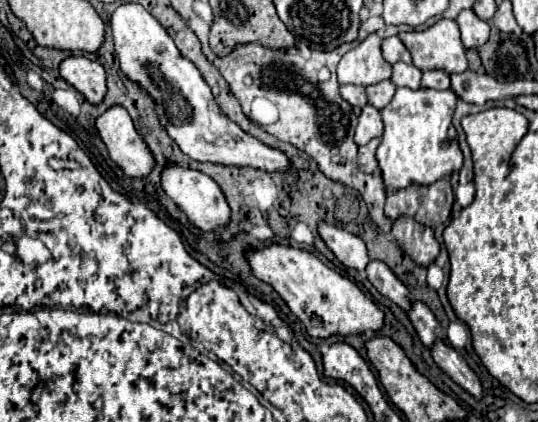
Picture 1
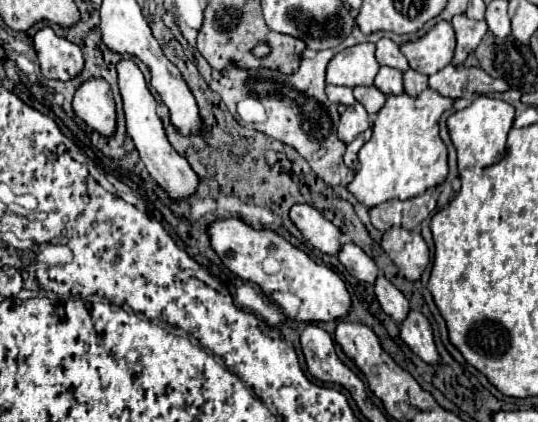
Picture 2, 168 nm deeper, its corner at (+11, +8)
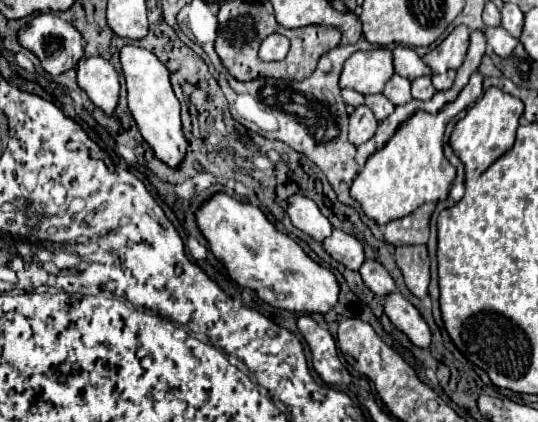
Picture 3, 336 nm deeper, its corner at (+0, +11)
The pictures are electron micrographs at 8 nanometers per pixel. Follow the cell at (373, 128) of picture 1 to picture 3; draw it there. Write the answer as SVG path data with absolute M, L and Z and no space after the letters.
M358 106L350 114L350 134L348 134L350 142L356 146L364 144L366 140L370 140L374 136L376 126L378 126L378 122L376 122L372 110L368 106Z

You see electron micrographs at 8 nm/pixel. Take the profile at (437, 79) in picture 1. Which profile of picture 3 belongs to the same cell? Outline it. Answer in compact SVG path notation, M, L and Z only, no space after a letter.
M420 76L412 82L412 98L430 100L434 94L436 94L436 88L432 86L432 76Z

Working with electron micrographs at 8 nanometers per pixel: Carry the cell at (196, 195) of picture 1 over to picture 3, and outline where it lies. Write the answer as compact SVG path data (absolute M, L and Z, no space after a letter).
M132 44L120 50L120 62L128 88L128 108L138 124L142 138L152 146L158 160L170 168L180 168L186 156L186 138L180 124L180 102L172 92L166 66L146 48Z

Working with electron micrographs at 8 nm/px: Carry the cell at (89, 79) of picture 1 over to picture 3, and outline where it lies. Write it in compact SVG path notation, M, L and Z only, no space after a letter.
M50 12L38 14L26 28L18 32L18 40L24 48L28 48L38 56L38 60L42 62L42 68L52 76L58 76L76 68L78 62L84 58L84 44L82 44L80 32L72 24L64 22L62 18Z

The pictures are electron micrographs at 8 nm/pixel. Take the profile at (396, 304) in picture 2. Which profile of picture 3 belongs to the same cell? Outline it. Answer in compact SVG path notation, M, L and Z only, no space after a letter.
M366 260L364 266L360 268L360 274L362 274L362 280L364 284L378 296L388 296L396 290L396 284L392 280L392 276L388 274L388 270L376 262L376 260Z

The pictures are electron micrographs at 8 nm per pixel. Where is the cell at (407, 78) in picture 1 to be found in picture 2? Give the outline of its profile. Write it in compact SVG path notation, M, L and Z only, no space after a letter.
M381 67L375 77L375 87L385 95L401 95L403 93L403 73L393 67Z

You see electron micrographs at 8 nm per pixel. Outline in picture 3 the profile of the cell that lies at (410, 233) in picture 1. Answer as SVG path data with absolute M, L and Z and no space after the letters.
M426 244L396 246L396 264L404 274L408 290L414 296L424 298L430 284L430 258Z

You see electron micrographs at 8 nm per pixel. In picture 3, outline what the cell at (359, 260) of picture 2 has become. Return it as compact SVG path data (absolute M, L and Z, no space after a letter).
M334 230L332 236L328 240L322 242L322 246L326 248L326 252L338 260L340 264L348 266L350 270L360 270L360 266L364 264L366 256L364 256L364 246L360 240L356 240L354 236L342 232L342 230Z

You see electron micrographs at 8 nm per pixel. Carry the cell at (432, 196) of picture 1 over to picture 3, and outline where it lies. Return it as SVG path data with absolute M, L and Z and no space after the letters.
M428 202L410 212L404 218L396 218L384 226L386 242L400 246L400 244L426 244L428 242L428 224L436 204Z

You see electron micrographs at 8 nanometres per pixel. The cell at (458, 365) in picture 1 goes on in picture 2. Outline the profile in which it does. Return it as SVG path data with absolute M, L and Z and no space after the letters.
M411 309L409 315L401 323L397 323L397 327L399 327L401 341L415 355L419 355L429 365L439 363L439 353L433 343L433 331L431 331L431 325L423 313Z

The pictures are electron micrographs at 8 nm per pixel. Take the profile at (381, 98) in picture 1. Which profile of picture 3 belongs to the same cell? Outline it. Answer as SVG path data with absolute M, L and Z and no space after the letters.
M368 94L366 106L374 112L376 120L384 120L388 114L394 112L394 104L384 94Z

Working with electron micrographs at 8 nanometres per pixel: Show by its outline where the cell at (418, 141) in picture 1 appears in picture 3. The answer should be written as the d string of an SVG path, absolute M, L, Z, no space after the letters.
M476 72L470 76L470 82L462 88L456 100L446 102L444 108L436 114L416 110L406 122L398 126L394 136L368 158L366 166L356 176L350 188L352 198L356 198L362 204L366 216L376 220L378 224L386 224L394 218L402 218L414 212L424 202L446 200L450 186L456 178L456 168L446 160L442 150L444 128L450 118L454 118L460 110L474 104L480 94L482 94L482 74Z

